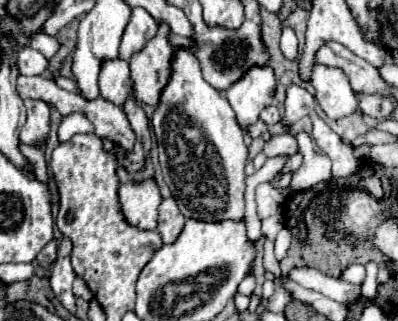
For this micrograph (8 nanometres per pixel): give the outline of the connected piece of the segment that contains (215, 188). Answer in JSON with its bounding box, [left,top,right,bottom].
[152,50,248,222]

